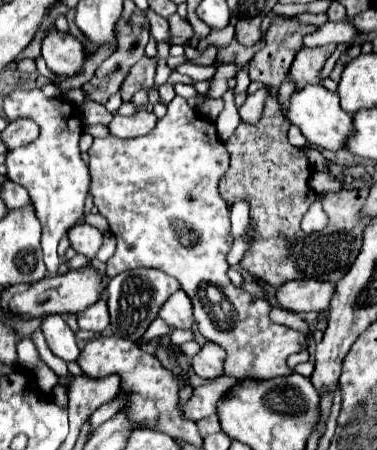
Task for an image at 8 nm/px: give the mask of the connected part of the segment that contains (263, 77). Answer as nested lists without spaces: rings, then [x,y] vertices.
[[[276,18],[266,34],[264,46],[250,62],[250,80],[263,82],[267,87],[279,87],[288,76],[298,50],[303,46],[304,34],[314,30],[316,26],[302,26],[294,18]]]

